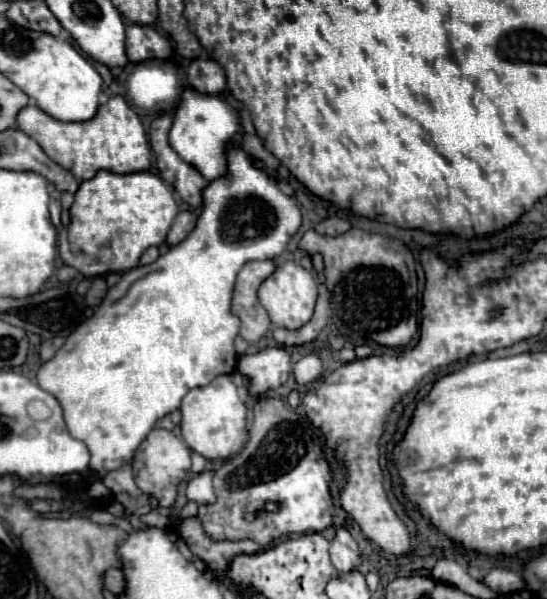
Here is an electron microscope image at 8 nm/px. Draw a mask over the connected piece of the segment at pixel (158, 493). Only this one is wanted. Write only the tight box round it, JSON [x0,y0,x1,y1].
[133,428,191,508]

